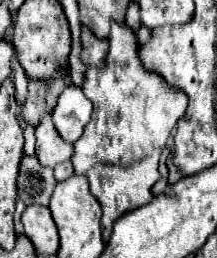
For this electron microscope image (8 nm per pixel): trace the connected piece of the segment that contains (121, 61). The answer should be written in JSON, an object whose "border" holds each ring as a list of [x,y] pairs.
{"border":[[[111,22],[109,32],[109,52],[103,68],[87,68],[87,80],[83,80],[83,92],[93,102],[93,118],[87,124],[83,136],[75,142],[75,152],[71,162],[75,166],[75,174],[85,174],[91,186],[93,196],[99,200],[103,208],[101,224],[103,238],[109,240],[113,222],[125,212],[145,206],[151,202],[151,186],[159,180],[159,158],[165,148],[165,142],[173,130],[173,126],[187,112],[187,94],[171,88],[167,80],[163,80],[157,72],[143,68],[139,60],[139,40],[137,34],[125,22]]]}

